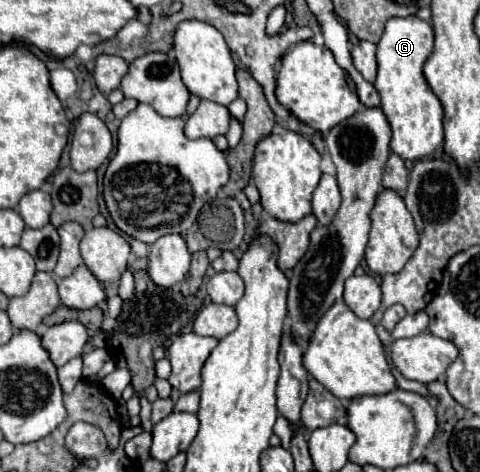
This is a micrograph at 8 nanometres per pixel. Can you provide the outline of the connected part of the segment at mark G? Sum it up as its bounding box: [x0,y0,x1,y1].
[375,16,443,160]

